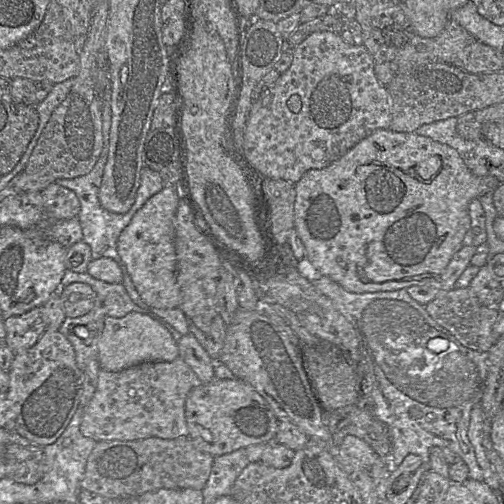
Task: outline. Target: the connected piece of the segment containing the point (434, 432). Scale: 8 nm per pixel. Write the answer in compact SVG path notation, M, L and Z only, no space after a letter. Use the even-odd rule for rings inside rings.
M321 276L319 279L312 282L315 288L330 299L335 306L335 308L345 316L345 318L353 325L357 331L360 338L360 352L364 357L364 373L360 374L362 380L362 386L367 387L367 392L370 392L372 395L373 406L371 413L380 421L385 423L391 435L391 453L389 454L389 466L393 467L393 470L396 469L404 458L409 454L414 454L420 457L423 465L424 471L430 470L430 449L434 446L436 447L447 447L457 455L461 456L463 462L468 466L468 478L482 481L484 479L483 470L477 463L475 452L473 447L468 439L468 427L470 423L470 413L473 407L480 403L485 383L488 373L488 358L489 351L478 351L472 350L467 347L462 346L455 337L453 337L446 329L441 327L426 311L425 306L415 301L407 292L407 289L399 289L394 291L379 291L379 292L369 292L369 293L352 293L346 291L341 285L332 281L326 276ZM440 337L447 339L448 347L442 352L435 352L428 347L428 343L431 339ZM432 414L434 418L432 420L426 420L426 417Z

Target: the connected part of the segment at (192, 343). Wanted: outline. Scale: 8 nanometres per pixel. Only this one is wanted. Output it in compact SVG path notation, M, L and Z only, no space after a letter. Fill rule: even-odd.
M191 333L181 336L178 347L179 358L189 365L201 383L209 383L215 379L215 362Z

